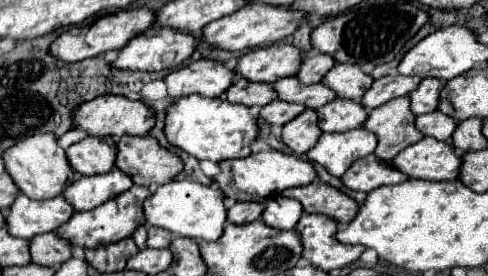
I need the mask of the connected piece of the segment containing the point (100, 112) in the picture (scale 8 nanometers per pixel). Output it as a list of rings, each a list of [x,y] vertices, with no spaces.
[[[98,96],[72,110],[72,126],[84,130],[88,136],[112,136],[112,138],[120,138],[124,134],[144,136],[154,126],[154,112],[140,100],[132,102],[124,96]]]

